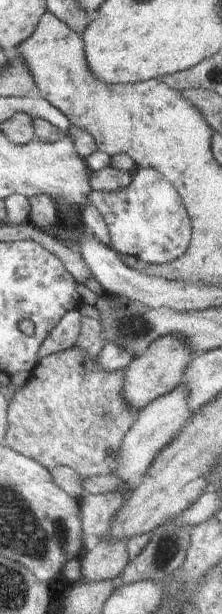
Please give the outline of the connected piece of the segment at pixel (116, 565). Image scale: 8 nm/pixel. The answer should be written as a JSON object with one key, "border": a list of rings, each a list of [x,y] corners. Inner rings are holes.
{"border":[[[108,533],[79,558],[82,565],[81,580],[88,583],[112,581],[130,562],[127,542],[129,538],[115,539]]]}

